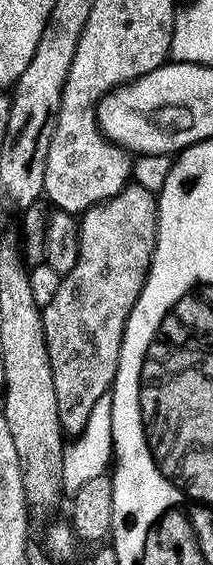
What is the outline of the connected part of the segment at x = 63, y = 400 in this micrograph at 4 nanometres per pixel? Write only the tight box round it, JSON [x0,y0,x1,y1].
[41,181,157,437]

